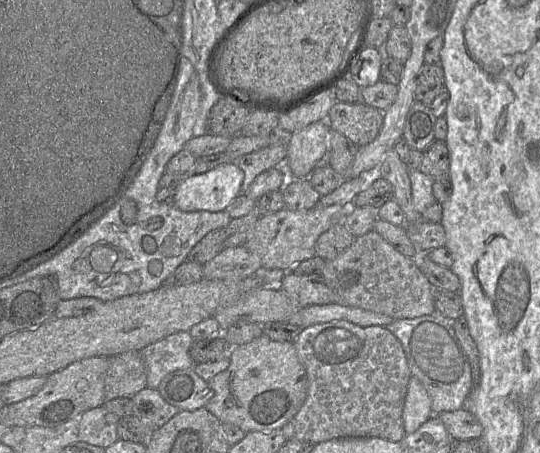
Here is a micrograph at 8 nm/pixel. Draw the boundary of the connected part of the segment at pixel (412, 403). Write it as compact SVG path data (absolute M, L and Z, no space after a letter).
M411 376L403 407L403 424L406 435L416 431L432 415L431 399L423 384Z

